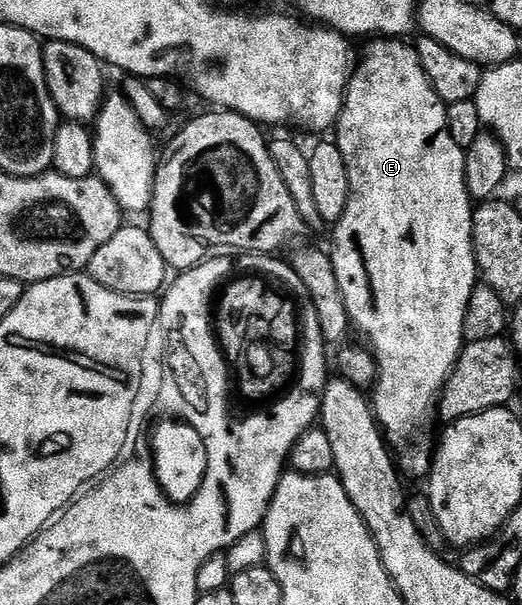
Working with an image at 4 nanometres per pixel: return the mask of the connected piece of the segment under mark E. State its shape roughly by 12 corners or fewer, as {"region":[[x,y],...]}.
{"region":[[378,39],[336,126],[338,265],[407,478],[479,284],[466,155]]}

